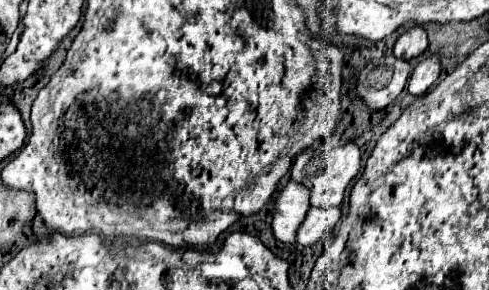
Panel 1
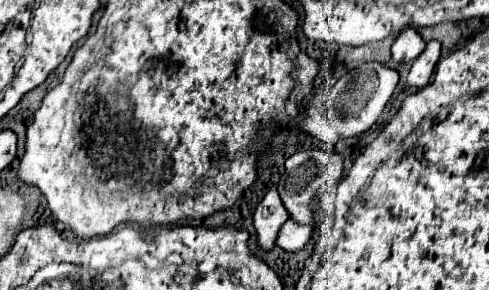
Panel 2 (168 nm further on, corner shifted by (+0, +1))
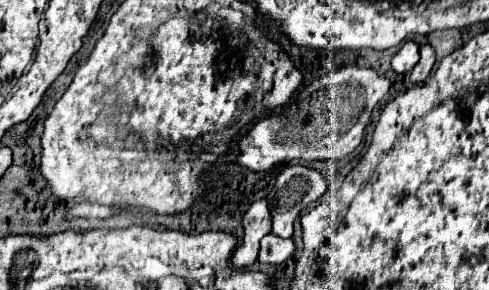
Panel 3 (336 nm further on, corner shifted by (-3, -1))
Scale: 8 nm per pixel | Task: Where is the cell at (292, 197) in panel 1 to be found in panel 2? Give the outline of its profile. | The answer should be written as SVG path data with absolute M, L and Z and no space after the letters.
M269 188L265 198L257 204L253 212L253 226L255 226L255 236L257 236L257 246L263 248L265 252L275 246L275 238L283 222L289 220L287 210L279 198L277 188Z

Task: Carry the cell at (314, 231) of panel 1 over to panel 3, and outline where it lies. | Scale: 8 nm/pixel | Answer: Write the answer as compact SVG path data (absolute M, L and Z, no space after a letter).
M268 234L262 238L262 248L258 254L258 260L264 264L282 264L288 258L292 258L296 252L296 244L292 238L278 238L276 234Z

